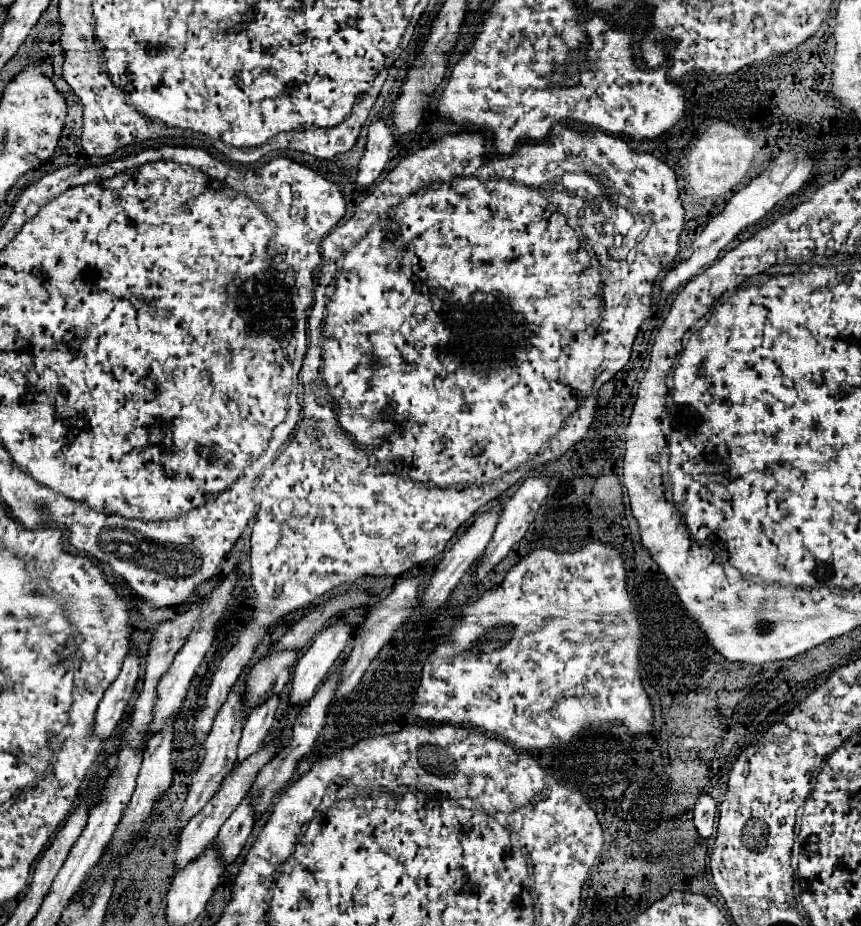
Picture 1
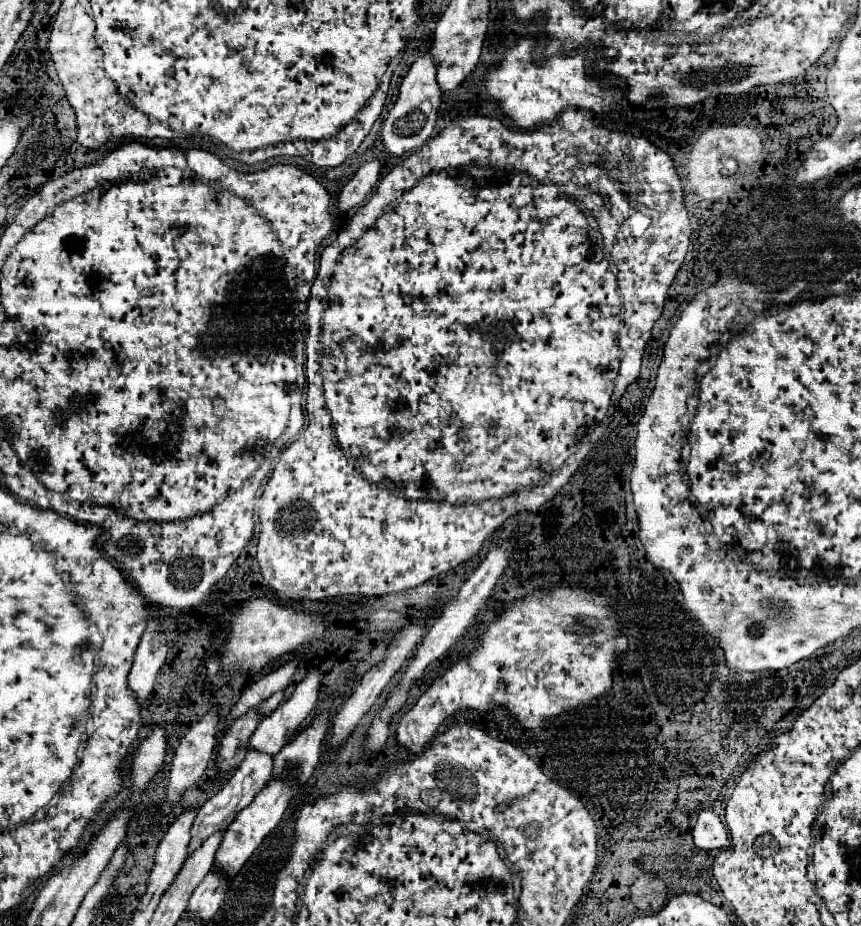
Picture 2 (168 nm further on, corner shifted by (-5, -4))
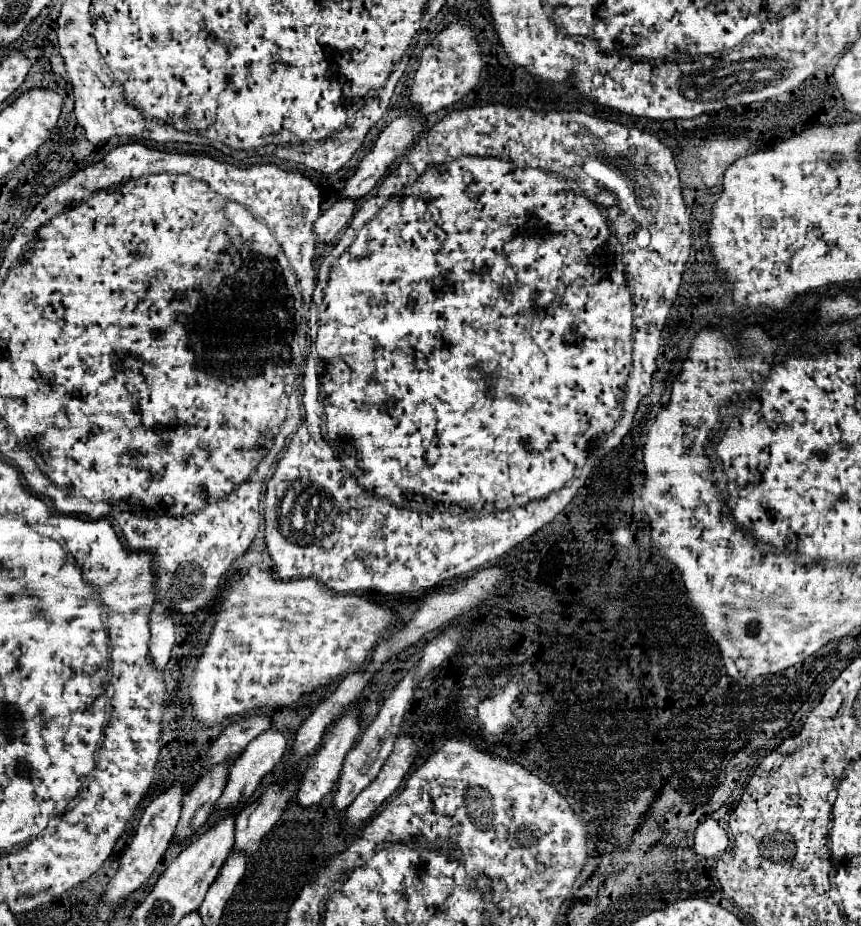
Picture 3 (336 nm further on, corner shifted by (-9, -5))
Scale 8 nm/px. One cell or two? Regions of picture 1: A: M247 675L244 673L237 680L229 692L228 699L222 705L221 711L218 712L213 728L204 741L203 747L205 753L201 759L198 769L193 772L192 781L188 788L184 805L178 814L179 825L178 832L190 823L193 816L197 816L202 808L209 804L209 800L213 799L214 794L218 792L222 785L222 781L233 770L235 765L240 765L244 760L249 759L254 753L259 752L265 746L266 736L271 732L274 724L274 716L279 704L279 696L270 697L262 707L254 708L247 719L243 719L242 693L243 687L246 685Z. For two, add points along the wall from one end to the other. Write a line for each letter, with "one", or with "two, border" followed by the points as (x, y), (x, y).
A: two, border (244, 720), (236, 747), (235, 764)

